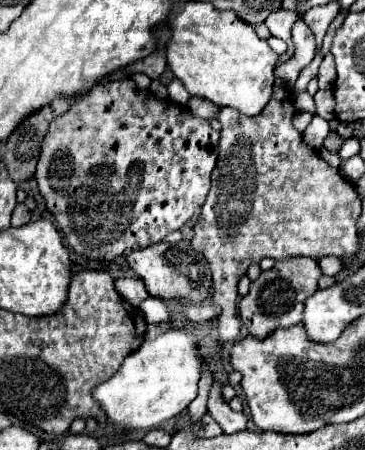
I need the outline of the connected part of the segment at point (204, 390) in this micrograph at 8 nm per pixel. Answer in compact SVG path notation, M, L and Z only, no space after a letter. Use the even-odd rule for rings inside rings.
M203 367L201 380L198 383L197 397L188 406L188 414L195 422L200 421L202 416L207 412L207 400L213 381L214 378L208 367Z

